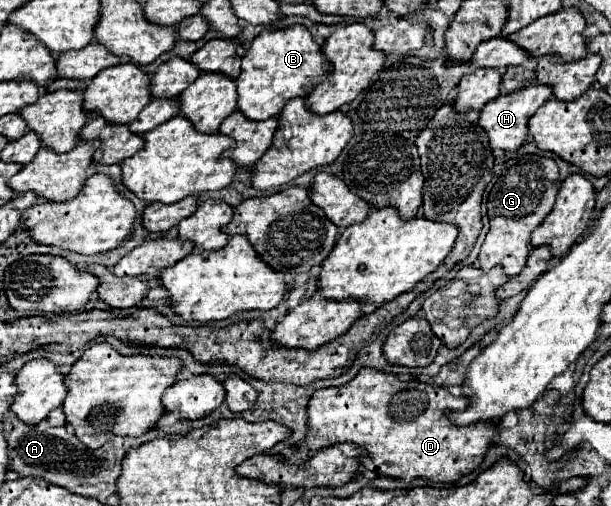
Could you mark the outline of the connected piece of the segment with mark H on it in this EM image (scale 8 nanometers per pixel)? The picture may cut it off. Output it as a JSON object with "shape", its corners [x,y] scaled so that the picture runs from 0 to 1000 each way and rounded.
{"shape":[[[872,168],[872,172],[859,172],[859,180],[846,180],[843,188],[817,188],[813,196],[800,200],[787,223],[784,223],[784,247],[794,255],[797,271],[800,271],[800,287],[804,294],[823,294],[823,298],[846,298],[859,271],[863,271],[863,239],[866,231],[885,211],[892,208],[892,200],[899,200],[905,188],[902,172],[892,168]]]}

